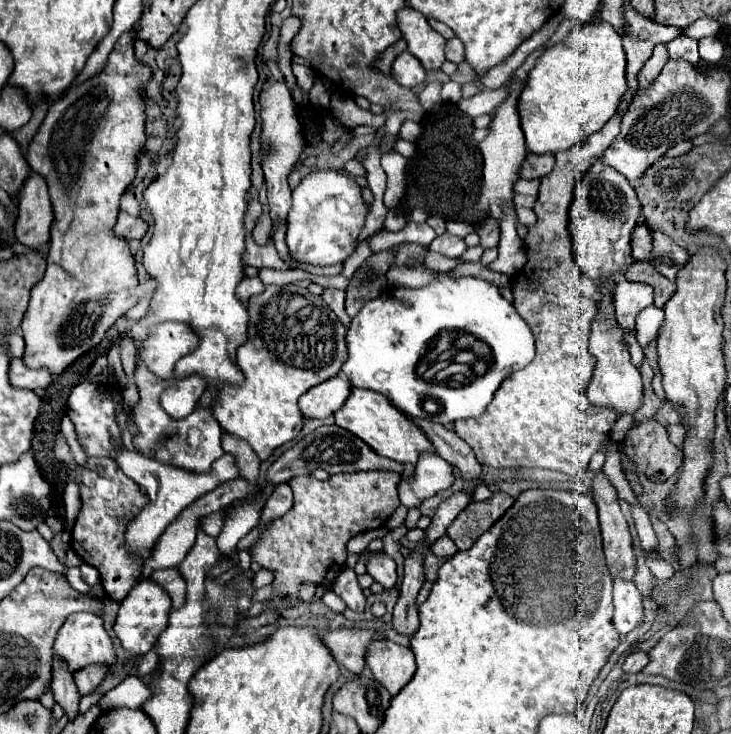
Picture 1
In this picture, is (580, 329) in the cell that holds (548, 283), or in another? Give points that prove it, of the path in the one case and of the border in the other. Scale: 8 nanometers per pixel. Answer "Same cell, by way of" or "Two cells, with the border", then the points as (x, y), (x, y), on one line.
Same cell, by way of (574, 308), (576, 321), (582, 324)

